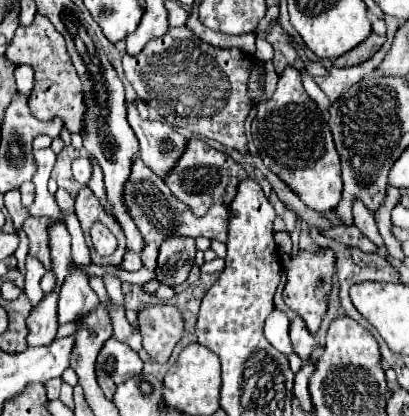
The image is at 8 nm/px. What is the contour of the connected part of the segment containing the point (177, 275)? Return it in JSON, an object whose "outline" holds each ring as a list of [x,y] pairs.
{"outline":[[[192,237],[166,239],[160,245],[156,279],[170,287],[184,283],[194,265],[194,255],[196,255],[196,245]]]}

